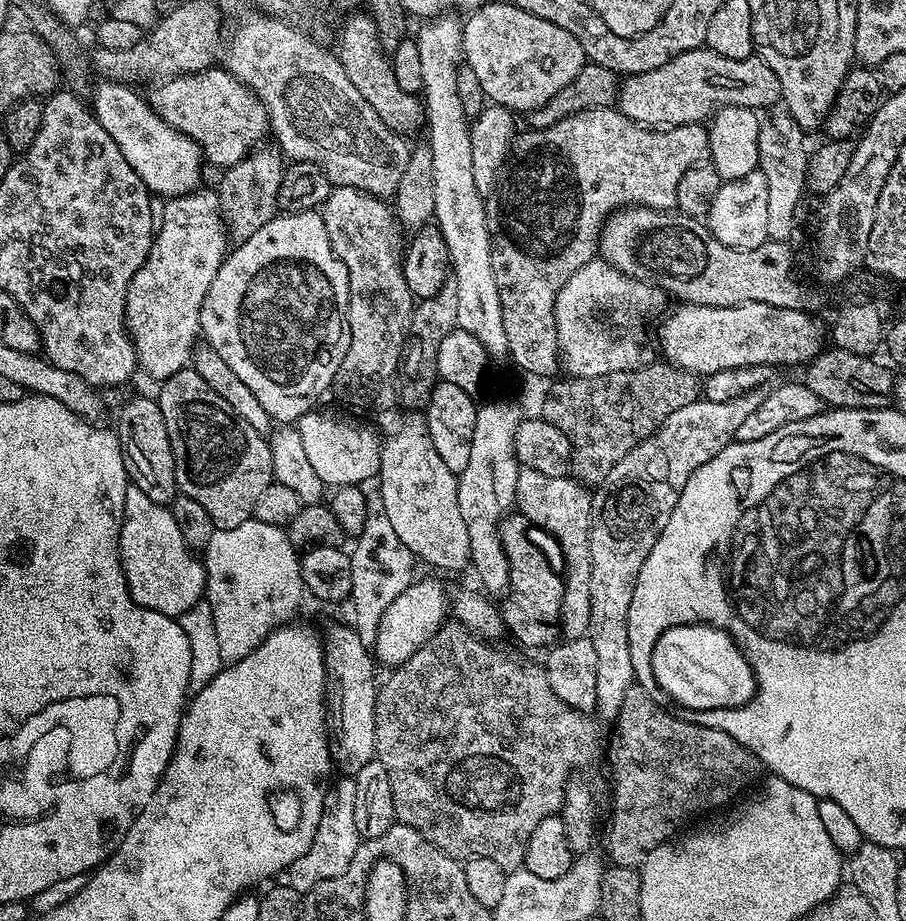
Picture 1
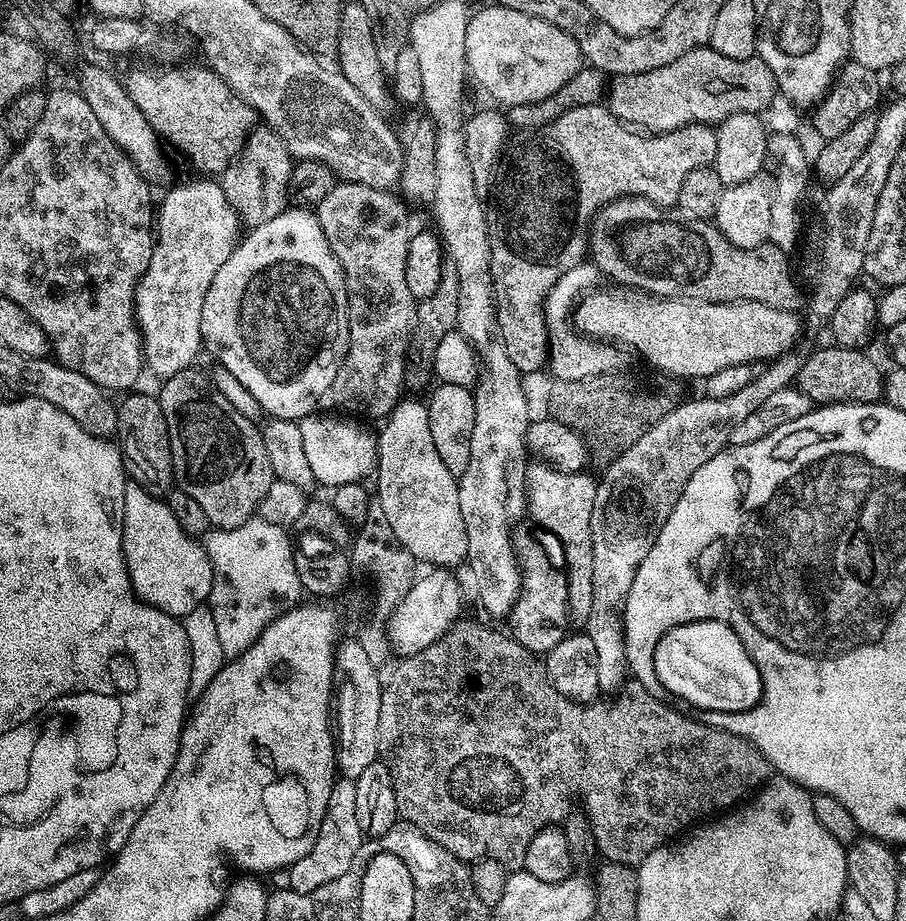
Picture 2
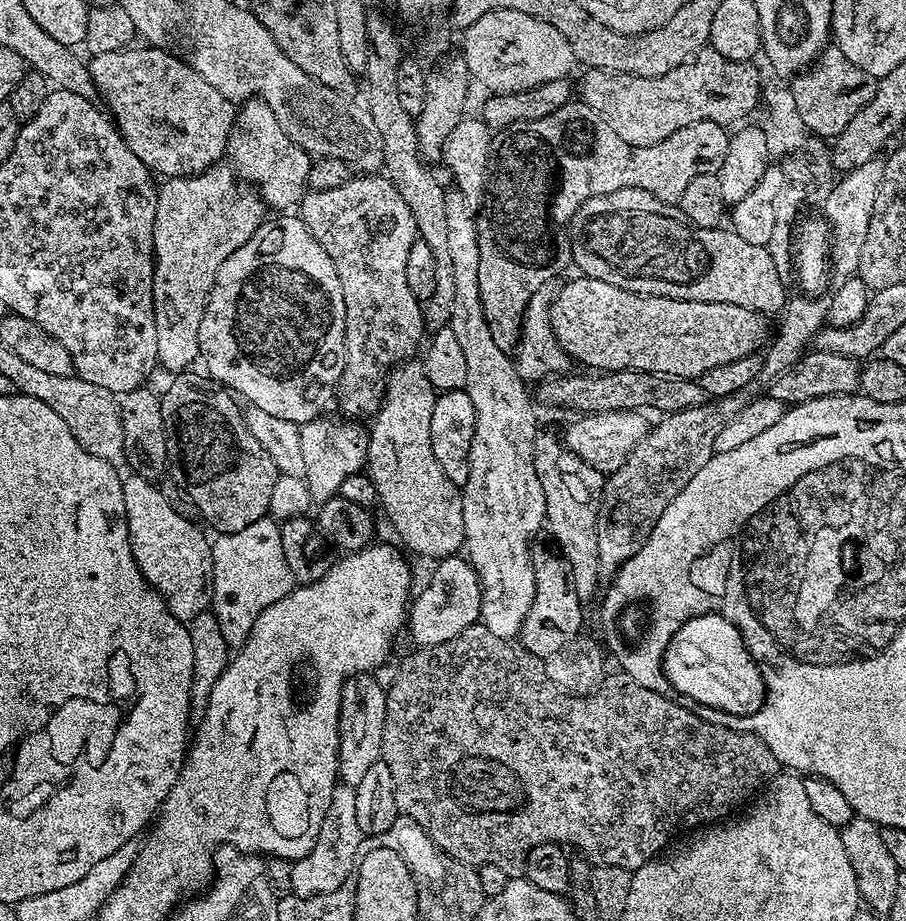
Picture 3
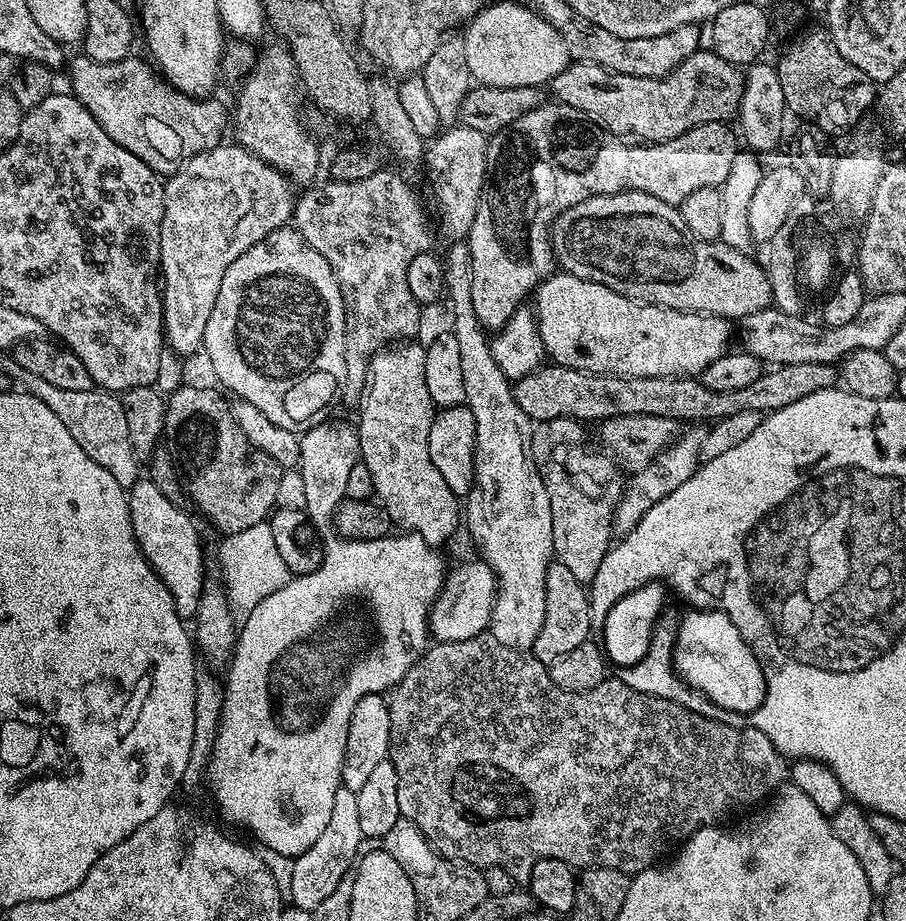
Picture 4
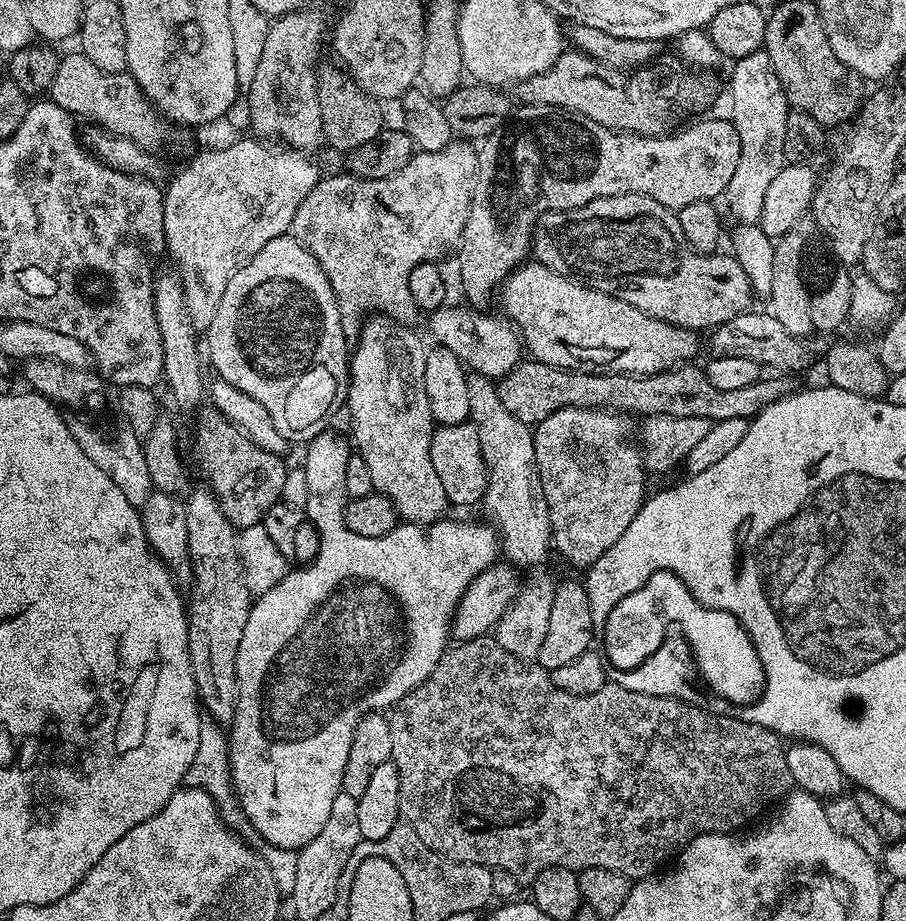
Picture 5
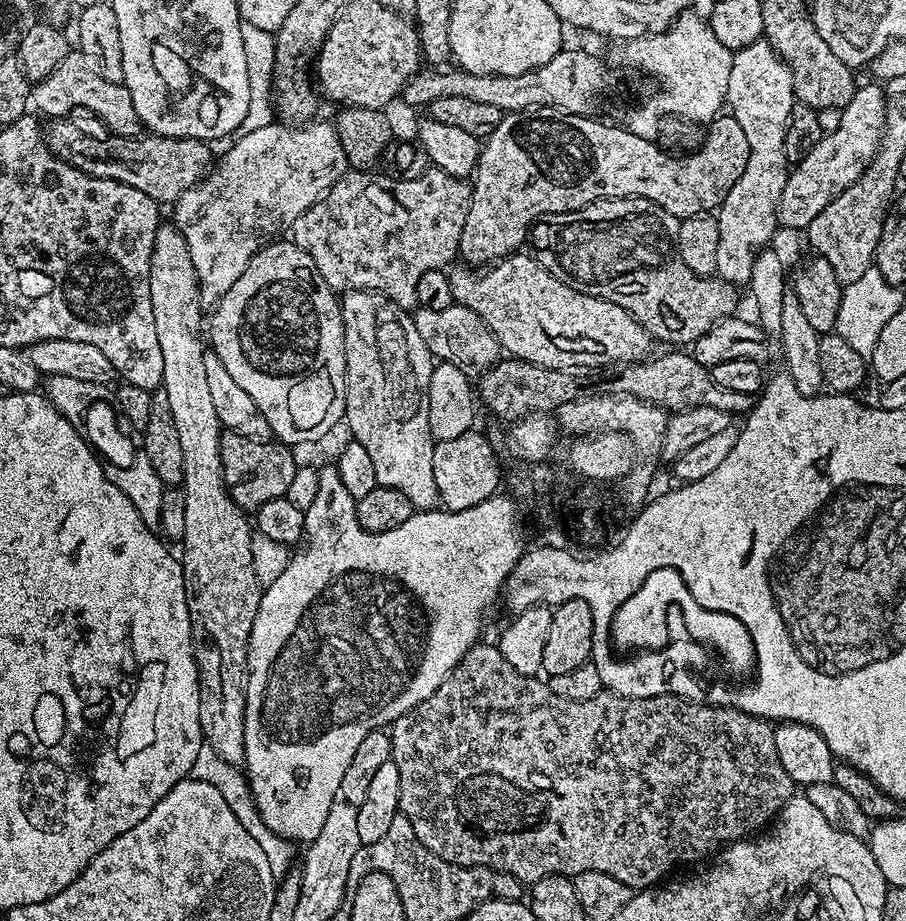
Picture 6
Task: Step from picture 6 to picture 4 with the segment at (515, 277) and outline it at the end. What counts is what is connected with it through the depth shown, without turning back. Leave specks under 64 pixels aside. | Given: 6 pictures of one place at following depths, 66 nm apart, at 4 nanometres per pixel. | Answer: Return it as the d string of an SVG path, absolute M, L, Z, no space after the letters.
M563 270L557 271L548 279L541 281L534 291L534 315L536 325L540 331L540 337L544 343L545 353L550 357L551 363L560 364L564 368L577 368L583 372L599 372L606 376L691 376L699 377L701 372L710 366L710 362L715 362L717 358L722 358L722 354L730 351L731 342L734 340L733 321L727 320L725 316L712 316L709 312L683 312L677 308L667 308L661 304L644 304L640 300L634 300L631 296L623 296L606 286L602 286L593 280L583 280L577 276L572 276Z

